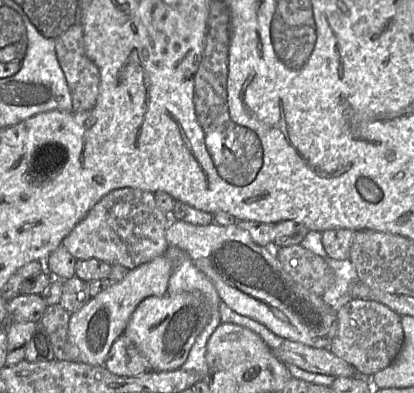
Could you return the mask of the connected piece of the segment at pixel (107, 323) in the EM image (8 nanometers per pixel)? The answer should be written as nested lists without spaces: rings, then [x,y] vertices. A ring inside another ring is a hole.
[[[164,254],[158,256],[129,270],[120,282],[111,284],[71,314],[69,337],[80,351],[81,363],[96,366],[104,364],[113,343],[123,335],[139,303],[149,296],[161,297],[166,294],[172,269],[171,261]]]

